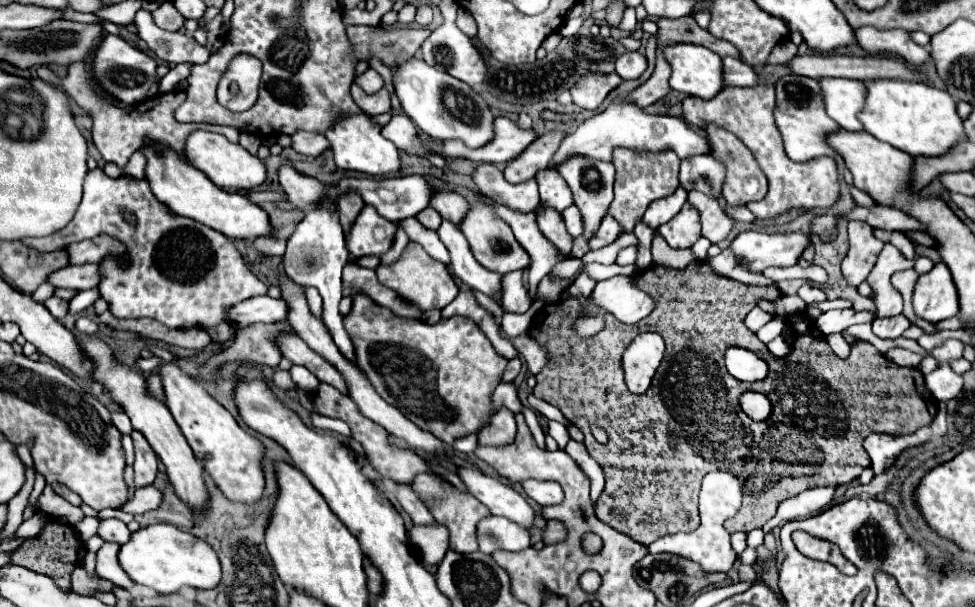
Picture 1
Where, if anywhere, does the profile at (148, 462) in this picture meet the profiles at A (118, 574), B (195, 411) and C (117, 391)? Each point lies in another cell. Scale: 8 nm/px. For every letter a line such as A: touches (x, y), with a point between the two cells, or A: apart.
A: apart
B: apart
C: touches (147, 443)

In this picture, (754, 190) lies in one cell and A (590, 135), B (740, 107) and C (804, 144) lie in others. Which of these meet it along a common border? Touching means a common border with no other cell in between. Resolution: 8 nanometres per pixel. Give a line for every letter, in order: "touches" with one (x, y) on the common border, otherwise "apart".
A: touches (707, 141)
B: touches (751, 153)
C: apart

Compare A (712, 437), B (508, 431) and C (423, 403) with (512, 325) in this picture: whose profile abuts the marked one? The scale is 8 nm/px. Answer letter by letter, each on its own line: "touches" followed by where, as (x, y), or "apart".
A: touches (534, 316)
B: apart
C: apart

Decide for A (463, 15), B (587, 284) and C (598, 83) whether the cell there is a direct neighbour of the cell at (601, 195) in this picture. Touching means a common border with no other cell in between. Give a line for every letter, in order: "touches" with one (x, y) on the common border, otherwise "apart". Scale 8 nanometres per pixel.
A: apart
B: apart
C: apart

